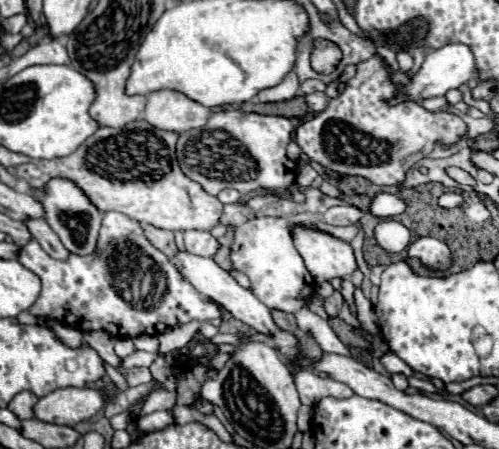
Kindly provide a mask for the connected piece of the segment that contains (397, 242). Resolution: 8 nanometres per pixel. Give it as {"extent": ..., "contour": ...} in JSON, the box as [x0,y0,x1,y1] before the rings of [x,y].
{"extent":[374,218,411,253],"contour":[[[390,218],[380,220],[374,229],[375,238],[379,245],[395,253],[405,250],[411,243],[411,232],[400,222]]]}

